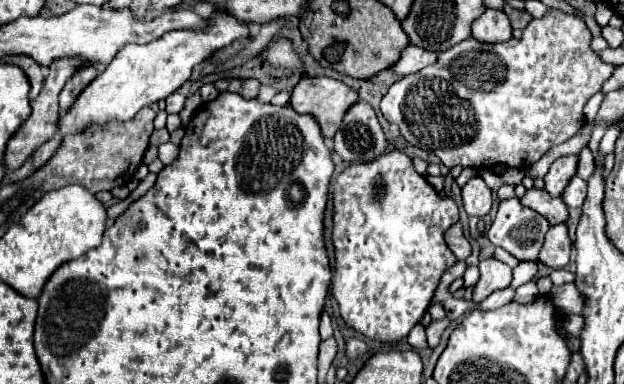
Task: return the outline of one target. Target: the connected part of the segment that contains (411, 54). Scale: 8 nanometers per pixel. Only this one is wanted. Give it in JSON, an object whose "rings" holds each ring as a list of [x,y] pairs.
{"rings":[[[409,44],[403,50],[401,58],[389,70],[393,74],[397,74],[397,76],[407,76],[407,74],[413,74],[413,72],[417,72],[417,70],[429,66],[429,64],[435,64],[435,62],[437,62],[437,54],[435,52],[429,52],[429,50],[423,50],[419,46]]]}

